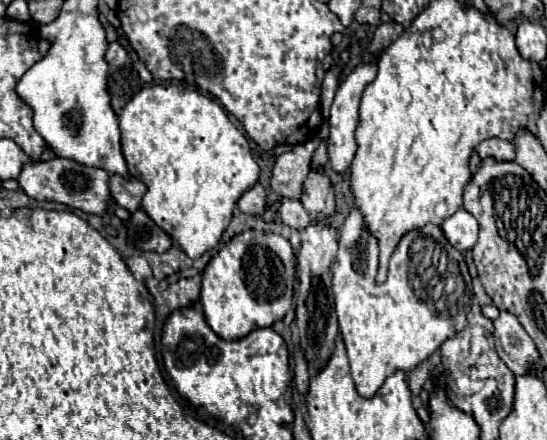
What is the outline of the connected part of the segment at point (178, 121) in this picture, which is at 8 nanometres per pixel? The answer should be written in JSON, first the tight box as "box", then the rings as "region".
{"box":[120,82,258,258],"region":[[[162,82],[162,84],[152,84],[152,86],[146,86],[142,88],[124,108],[122,108],[122,114],[120,114],[120,130],[122,130],[122,152],[124,152],[124,158],[126,158],[126,164],[128,164],[128,170],[134,178],[142,180],[146,184],[146,194],[142,198],[142,210],[180,246],[180,250],[188,256],[188,258],[200,258],[206,250],[214,248],[222,236],[222,232],[228,228],[230,220],[232,220],[232,212],[236,208],[236,202],[238,198],[250,190],[256,180],[258,180],[258,164],[252,160],[252,154],[250,154],[250,146],[248,146],[248,140],[244,138],[244,134],[230,122],[230,118],[226,116],[226,112],[208,96],[200,94],[198,90],[192,90],[190,86],[186,86],[184,82]]]}

